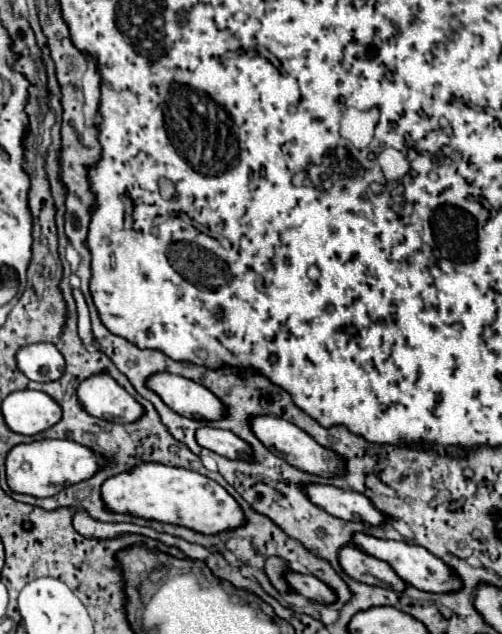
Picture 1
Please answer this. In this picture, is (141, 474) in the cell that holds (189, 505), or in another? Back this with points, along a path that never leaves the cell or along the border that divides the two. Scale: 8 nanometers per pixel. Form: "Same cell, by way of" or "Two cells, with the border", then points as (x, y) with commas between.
Same cell, by way of (165, 495)

